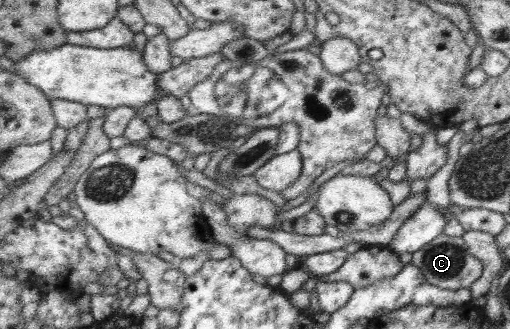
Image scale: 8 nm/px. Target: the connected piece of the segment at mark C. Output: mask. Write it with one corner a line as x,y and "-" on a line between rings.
446,234
439,235
423,249
412,253
411,257
410,263
421,271
425,281
441,289
469,289
474,282
481,278
484,271
483,263
467,251
463,238
448,237

